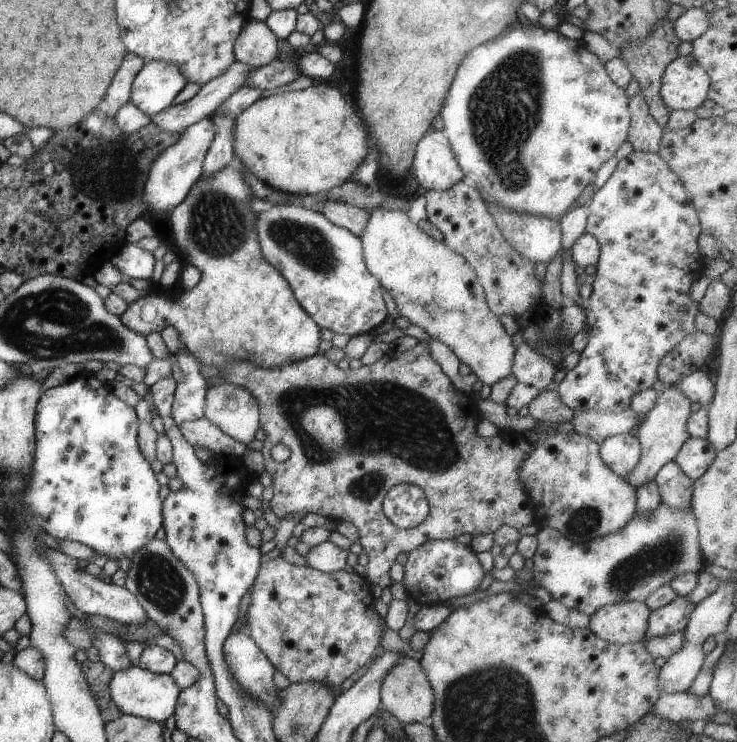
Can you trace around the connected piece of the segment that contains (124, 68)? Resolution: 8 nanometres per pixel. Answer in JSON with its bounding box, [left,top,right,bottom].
[94,52,147,118]

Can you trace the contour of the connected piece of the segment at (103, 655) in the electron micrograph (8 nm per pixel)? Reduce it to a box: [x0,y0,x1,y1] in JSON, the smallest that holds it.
[90,630,132,672]

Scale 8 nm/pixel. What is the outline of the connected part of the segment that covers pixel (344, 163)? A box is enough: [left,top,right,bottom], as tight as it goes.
[233,84,367,196]

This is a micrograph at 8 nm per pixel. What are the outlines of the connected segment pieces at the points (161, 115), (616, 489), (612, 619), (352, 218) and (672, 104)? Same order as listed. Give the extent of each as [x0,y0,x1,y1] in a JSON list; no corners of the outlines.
[[150,60,255,132],[517,429,636,544],[588,602,650,643],[313,202,369,236],[659,55,709,110]]

